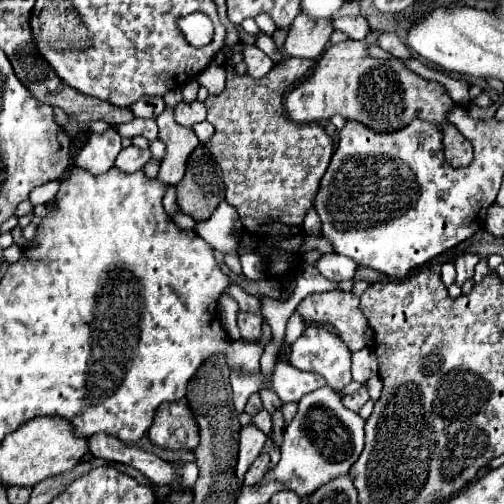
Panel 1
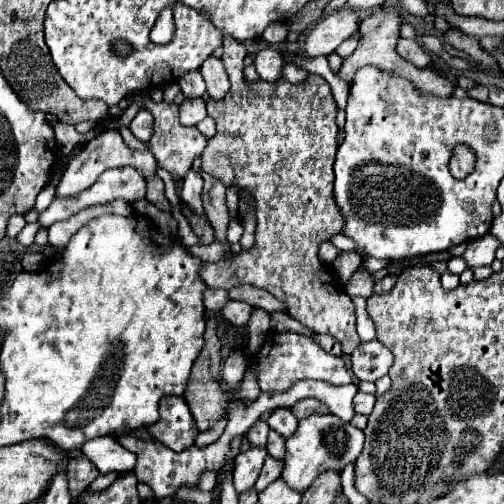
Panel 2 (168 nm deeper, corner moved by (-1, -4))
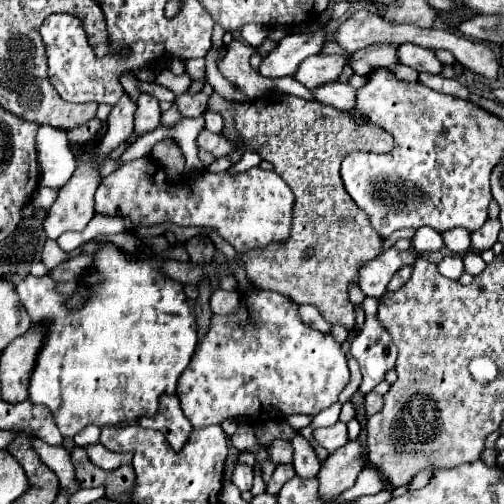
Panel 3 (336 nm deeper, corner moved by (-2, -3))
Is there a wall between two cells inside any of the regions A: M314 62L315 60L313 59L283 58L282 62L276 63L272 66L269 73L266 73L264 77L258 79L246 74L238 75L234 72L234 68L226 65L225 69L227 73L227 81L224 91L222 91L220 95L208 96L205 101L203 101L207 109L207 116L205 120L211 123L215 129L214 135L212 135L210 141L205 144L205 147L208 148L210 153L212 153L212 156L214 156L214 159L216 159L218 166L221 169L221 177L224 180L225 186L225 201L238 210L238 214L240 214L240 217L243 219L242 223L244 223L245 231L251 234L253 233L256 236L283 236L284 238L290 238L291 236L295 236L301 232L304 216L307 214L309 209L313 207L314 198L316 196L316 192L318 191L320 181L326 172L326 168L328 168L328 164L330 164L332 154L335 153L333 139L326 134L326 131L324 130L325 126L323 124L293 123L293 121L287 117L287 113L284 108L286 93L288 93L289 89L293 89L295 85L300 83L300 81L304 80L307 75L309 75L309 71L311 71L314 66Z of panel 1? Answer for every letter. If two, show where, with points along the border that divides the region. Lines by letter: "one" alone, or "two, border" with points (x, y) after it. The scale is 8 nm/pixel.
A: one

